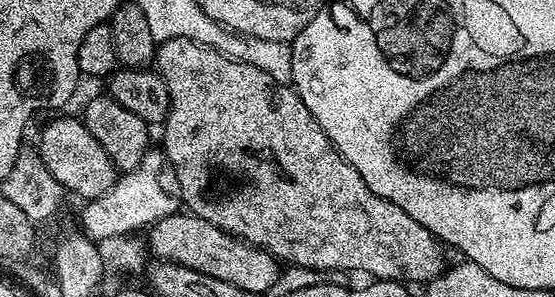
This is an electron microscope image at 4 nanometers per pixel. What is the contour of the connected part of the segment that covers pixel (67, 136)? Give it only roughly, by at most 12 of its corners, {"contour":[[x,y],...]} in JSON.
{"contour":[[56,118],[38,149],[50,176],[80,200],[118,174],[83,121]]}

